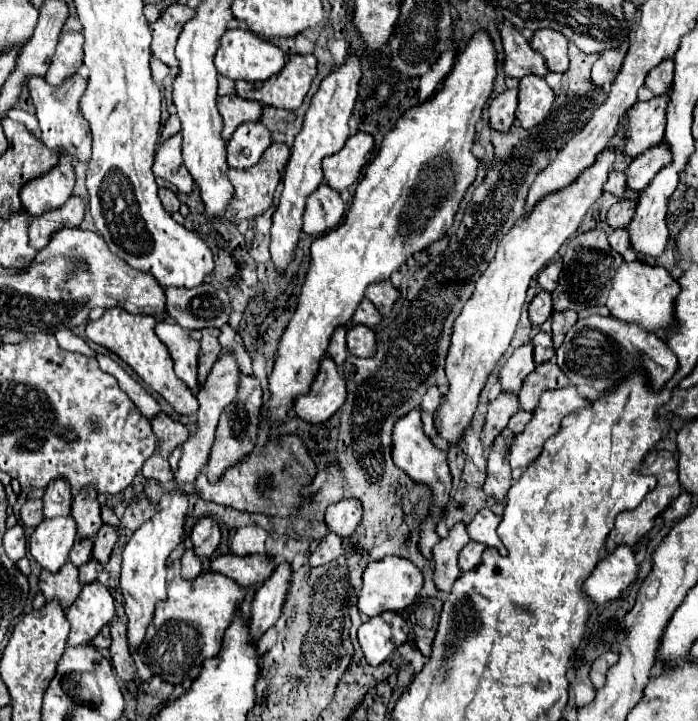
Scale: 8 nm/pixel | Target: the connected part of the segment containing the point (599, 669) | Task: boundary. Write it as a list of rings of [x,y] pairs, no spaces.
[[[606,653],[602,657],[598,657],[594,663],[592,663],[592,669],[590,669],[590,681],[594,685],[594,689],[600,689],[606,681],[606,671],[618,661],[618,655],[616,653]]]

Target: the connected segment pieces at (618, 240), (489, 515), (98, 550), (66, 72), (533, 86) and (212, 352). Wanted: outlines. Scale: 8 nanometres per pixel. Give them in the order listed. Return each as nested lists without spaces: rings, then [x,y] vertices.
[[[614,229],[614,231],[608,235],[608,241],[610,241],[612,249],[618,251],[618,253],[622,253],[622,255],[630,249],[630,245],[628,245],[628,231],[626,231],[626,229]]]
[[[480,509],[474,521],[468,525],[468,535],[472,541],[484,543],[486,547],[496,547],[500,553],[506,553],[506,547],[496,533],[498,523],[500,523],[498,515],[494,515],[490,509]]]
[[[102,525],[102,529],[94,537],[94,551],[92,551],[94,559],[100,561],[102,565],[106,565],[110,561],[114,543],[116,543],[116,529],[110,525]]]
[[[62,33],[56,53],[52,57],[50,69],[46,73],[46,81],[50,85],[60,85],[64,79],[74,75],[82,65],[82,33]]]
[[[526,75],[520,79],[518,85],[520,91],[520,103],[516,109],[516,119],[524,129],[532,129],[548,117],[548,111],[554,103],[554,91],[548,87],[548,83],[542,77]]]
[[[202,329],[202,341],[200,341],[200,361],[198,361],[198,377],[200,377],[200,383],[206,381],[206,375],[208,371],[212,369],[214,361],[218,359],[220,355],[220,343],[218,343],[218,335],[220,335],[220,329]]]

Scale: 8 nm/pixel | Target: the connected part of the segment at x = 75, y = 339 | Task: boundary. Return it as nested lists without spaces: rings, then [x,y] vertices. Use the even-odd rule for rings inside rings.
[[[60,329],[56,331],[56,339],[58,339],[58,345],[66,351],[76,351],[76,353],[82,353],[82,355],[96,355],[82,337],[74,335],[70,329]]]

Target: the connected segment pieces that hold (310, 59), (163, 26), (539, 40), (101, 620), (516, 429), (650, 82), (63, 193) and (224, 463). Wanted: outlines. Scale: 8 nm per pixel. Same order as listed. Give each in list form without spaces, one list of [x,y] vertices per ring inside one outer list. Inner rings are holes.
[[[290,55],[284,69],[264,83],[236,81],[236,93],[276,109],[298,109],[316,75],[314,55]]]
[[[176,3],[176,5],[166,7],[162,11],[160,19],[150,25],[150,31],[154,37],[152,39],[152,55],[168,67],[178,67],[178,61],[174,57],[174,47],[176,47],[180,29],[184,27],[184,23],[190,17],[194,17],[194,9]]]
[[[554,29],[534,31],[530,45],[532,45],[532,49],[536,49],[538,53],[544,55],[550,71],[564,73],[570,67],[568,39],[560,31],[554,31]]]
[[[94,581],[82,587],[80,597],[68,609],[66,617],[72,625],[68,645],[70,647],[88,645],[100,633],[100,629],[116,617],[114,599],[102,583]]]
[[[520,409],[518,413],[514,413],[514,415],[510,417],[508,429],[510,429],[512,433],[520,433],[520,431],[524,429],[524,425],[530,421],[530,417],[532,417],[532,413],[530,413],[530,411],[524,411],[524,409]]]
[[[666,59],[662,65],[654,67],[652,73],[648,73],[646,89],[650,89],[654,97],[666,95],[672,87],[672,75],[674,75],[674,61]]]
[[[70,163],[56,165],[48,175],[32,179],[20,191],[20,199],[24,209],[32,217],[40,217],[40,213],[58,209],[72,197],[72,189],[76,183],[76,175]]]
[[[240,375],[240,385],[238,385],[238,395],[232,401],[232,405],[228,405],[220,417],[218,423],[218,431],[216,431],[216,443],[212,447],[212,455],[210,455],[210,463],[208,463],[208,481],[216,483],[220,481],[220,477],[224,475],[226,469],[230,469],[232,465],[238,465],[240,461],[244,461],[254,445],[256,445],[256,437],[258,437],[258,423],[260,423],[260,409],[262,409],[262,385],[256,377],[248,377],[248,375]]]

